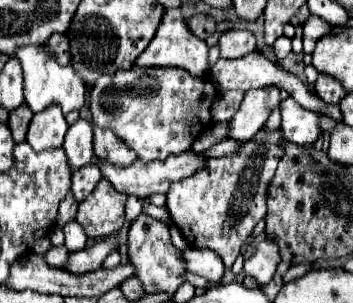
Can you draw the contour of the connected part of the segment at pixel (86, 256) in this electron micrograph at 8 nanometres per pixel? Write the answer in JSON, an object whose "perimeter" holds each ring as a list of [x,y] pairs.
{"perimeter":[[[112,233],[110,237],[106,237],[104,241],[98,241],[96,245],[88,247],[88,249],[82,249],[82,251],[76,251],[70,255],[68,259],[68,265],[66,269],[72,271],[72,273],[86,273],[86,271],[92,271],[92,269],[100,269],[104,259],[116,251],[120,247],[120,241],[118,241],[118,233]]]}

